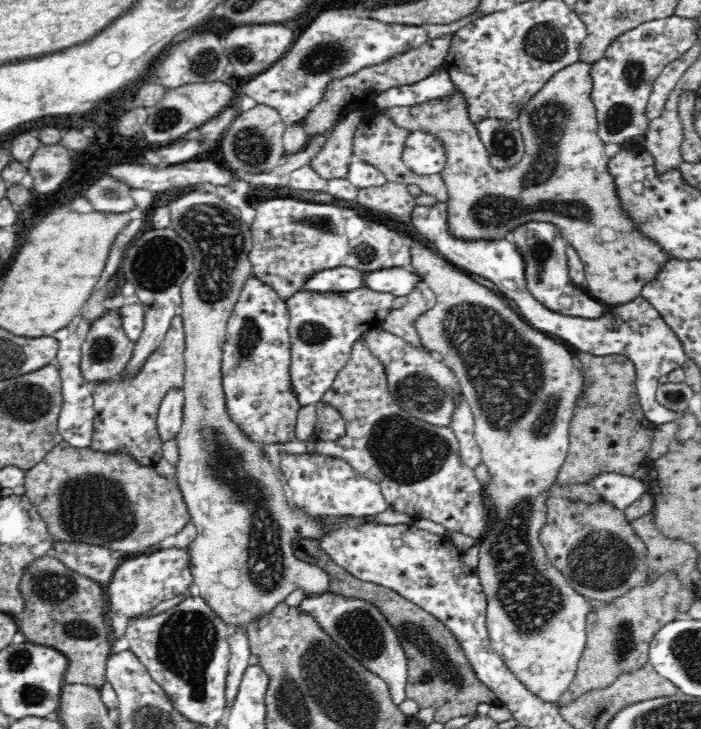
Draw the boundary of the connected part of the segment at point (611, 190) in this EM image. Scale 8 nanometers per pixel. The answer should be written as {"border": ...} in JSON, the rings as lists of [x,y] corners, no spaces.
{"border":[[[576,62],[566,69],[556,72],[552,76],[551,80],[547,82],[542,90],[528,104],[517,110],[517,119],[520,126],[520,131],[523,136],[525,153],[522,156],[519,164],[516,164],[513,168],[508,168],[504,171],[496,171],[491,167],[489,163],[489,154],[484,146],[484,143],[480,140],[478,129],[475,125],[469,122],[467,117],[467,112],[465,111],[465,103],[463,98],[458,92],[454,92],[452,100],[448,102],[424,102],[422,105],[409,106],[409,107],[399,107],[396,104],[381,105],[380,114],[385,116],[392,124],[395,124],[398,128],[404,128],[408,131],[422,129],[425,131],[432,131],[436,134],[436,137],[440,138],[440,141],[444,141],[444,146],[447,147],[448,162],[444,166],[444,170],[439,175],[439,179],[446,183],[446,188],[448,189],[449,202],[447,203],[448,211],[448,223],[450,223],[450,230],[452,233],[458,235],[459,237],[466,238],[488,238],[488,239],[498,239],[500,237],[507,238],[507,232],[512,230],[513,227],[528,221],[546,221],[556,223],[560,227],[560,231],[564,235],[564,239],[567,240],[572,248],[578,251],[580,258],[583,262],[584,269],[584,291],[596,301],[599,301],[604,306],[618,306],[627,302],[630,302],[633,298],[641,295],[641,290],[648,284],[652,282],[662,272],[664,266],[668,264],[671,259],[671,254],[664,249],[664,245],[660,244],[656,239],[653,239],[651,235],[647,235],[638,226],[636,220],[630,214],[630,211],[623,205],[620,199],[620,194],[618,192],[618,187],[616,187],[616,179],[611,173],[611,158],[604,153],[605,144],[600,140],[597,135],[597,116],[595,111],[595,106],[590,100],[590,93],[592,90],[592,83],[590,77],[588,76],[588,71],[591,68],[590,65],[584,62]]]}

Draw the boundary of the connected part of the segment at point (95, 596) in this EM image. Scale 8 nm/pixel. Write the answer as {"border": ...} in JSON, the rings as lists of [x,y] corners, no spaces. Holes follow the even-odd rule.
{"border":[[[46,555],[34,562],[28,573],[24,574],[20,580],[20,591],[24,597],[24,612],[13,617],[26,640],[59,650],[67,658],[68,665],[63,678],[65,684],[80,684],[100,690],[106,684],[105,666],[110,656],[110,642],[104,624],[104,608],[108,602],[103,588],[95,580],[66,568],[54,556]],[[54,610],[62,614],[60,622],[52,618]]]}

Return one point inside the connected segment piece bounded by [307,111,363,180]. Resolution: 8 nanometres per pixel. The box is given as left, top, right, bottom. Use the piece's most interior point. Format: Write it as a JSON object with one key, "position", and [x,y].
{"position":[333,160]}

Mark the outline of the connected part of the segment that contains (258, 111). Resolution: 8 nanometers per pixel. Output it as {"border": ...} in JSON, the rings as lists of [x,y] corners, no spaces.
{"border":[[[257,103],[257,106],[248,111],[240,111],[230,123],[224,137],[221,137],[220,146],[228,160],[228,167],[241,175],[247,172],[258,173],[274,170],[276,166],[284,162],[282,136],[284,136],[286,127],[278,110],[272,106]]]}

